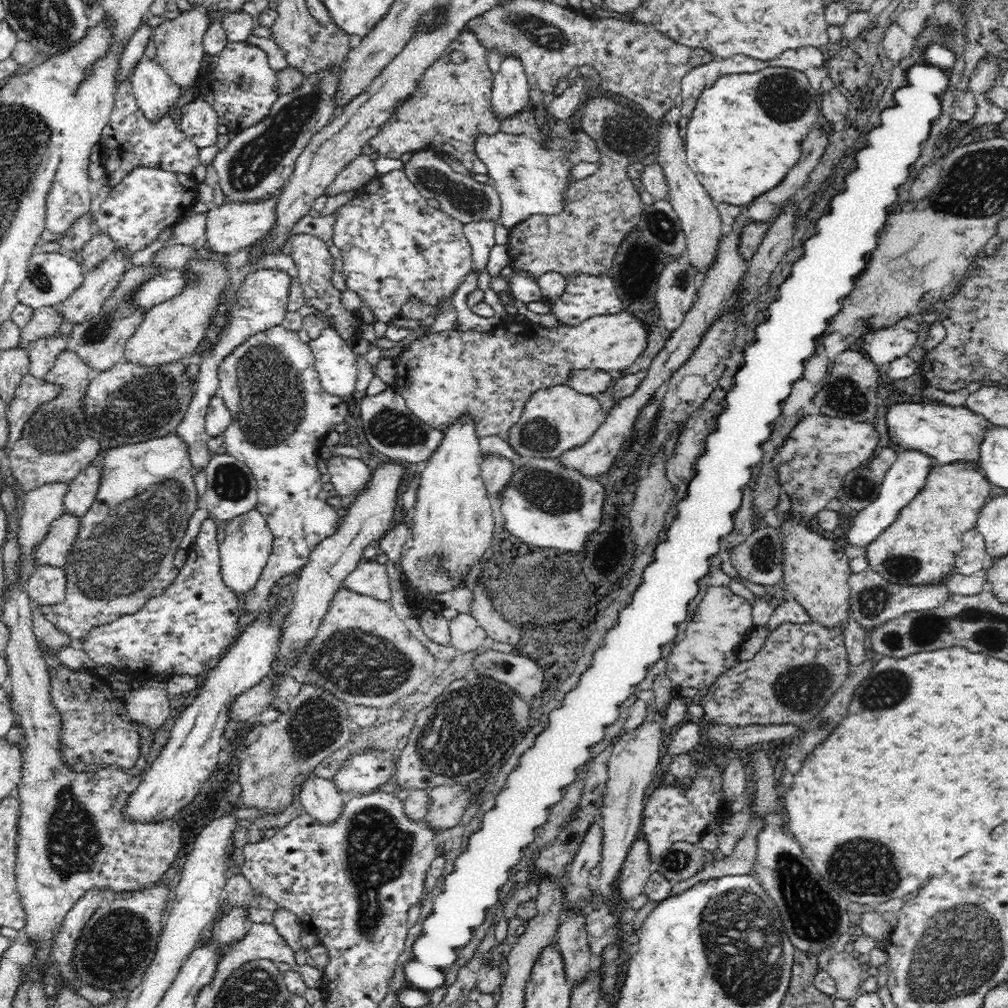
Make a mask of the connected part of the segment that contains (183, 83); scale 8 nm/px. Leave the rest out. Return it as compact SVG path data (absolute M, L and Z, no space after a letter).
M192 4L190 10L180 13L174 19L166 20L153 29L153 40L157 50L155 60L180 89L195 87L198 83L202 57L205 54L203 36L211 22L212 17L208 15L207 8L201 4Z

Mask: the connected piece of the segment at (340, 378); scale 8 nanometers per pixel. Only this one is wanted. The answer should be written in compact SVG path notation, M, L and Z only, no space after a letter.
M332 328L322 330L320 336L310 339L308 345L315 358L315 370L323 391L351 399L356 392L358 372L352 346Z

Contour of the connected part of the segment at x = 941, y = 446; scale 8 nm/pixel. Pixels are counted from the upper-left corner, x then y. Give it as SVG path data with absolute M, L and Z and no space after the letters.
M896 404L886 413L886 423L890 436L890 444L902 446L902 450L918 450L928 454L940 464L952 464L958 462L973 463L979 468L981 464L981 444L995 426L984 415L970 410L966 406L955 407L950 405L930 405L930 404Z

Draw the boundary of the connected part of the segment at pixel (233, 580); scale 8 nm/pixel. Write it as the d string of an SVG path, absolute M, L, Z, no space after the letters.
M250 509L240 516L235 516L228 521L224 532L224 540L219 542L219 556L221 573L225 584L243 599L262 576L262 569L266 566L272 552L274 535L268 528L265 516L258 509Z

